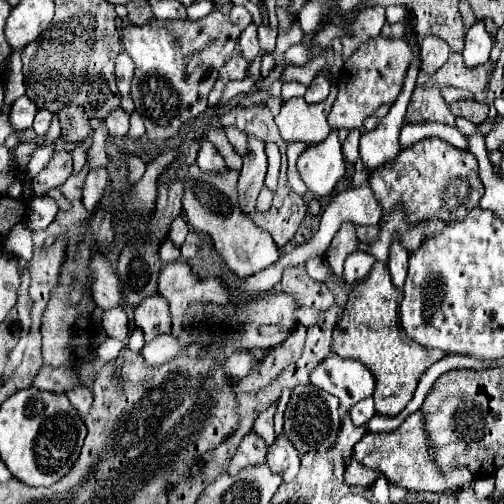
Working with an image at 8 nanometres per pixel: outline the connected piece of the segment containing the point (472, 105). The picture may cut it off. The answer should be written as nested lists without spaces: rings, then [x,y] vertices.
[[[461,98],[461,100],[453,102],[449,108],[451,108],[451,112],[453,112],[455,116],[467,118],[467,120],[471,120],[473,124],[485,122],[485,120],[487,120],[487,112],[489,112],[489,104],[487,104],[487,102],[467,100],[467,98]]]

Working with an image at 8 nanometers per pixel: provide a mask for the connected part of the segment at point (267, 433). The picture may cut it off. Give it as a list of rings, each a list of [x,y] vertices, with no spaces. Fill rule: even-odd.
[[[275,402],[269,404],[265,410],[261,410],[261,414],[257,416],[257,420],[255,420],[255,424],[253,424],[253,430],[255,430],[259,436],[263,436],[263,440],[265,440],[269,446],[271,446],[273,440],[275,440],[275,432],[273,432],[273,414],[275,414],[275,408],[277,408]]]

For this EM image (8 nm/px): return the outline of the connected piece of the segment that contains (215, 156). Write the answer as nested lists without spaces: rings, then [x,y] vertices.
[[[209,140],[201,142],[199,154],[197,154],[197,164],[205,172],[223,172],[223,170],[227,170],[221,154],[217,152],[217,148]]]

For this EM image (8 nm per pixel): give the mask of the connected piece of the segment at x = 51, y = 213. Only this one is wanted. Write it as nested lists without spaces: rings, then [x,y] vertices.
[[[33,196],[33,200],[29,202],[27,226],[31,230],[43,230],[55,220],[57,212],[59,208],[51,196]]]

